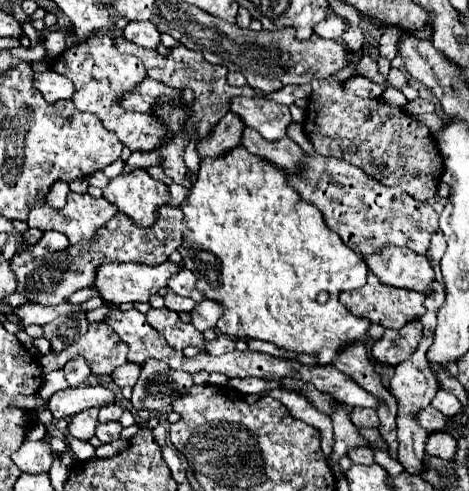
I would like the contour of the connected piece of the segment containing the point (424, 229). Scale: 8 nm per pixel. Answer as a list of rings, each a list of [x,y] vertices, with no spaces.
[[[313,154],[307,156],[303,162],[303,174],[289,174],[289,182],[295,184],[297,192],[301,194],[301,198],[305,198],[307,202],[315,204],[323,216],[327,226],[337,232],[341,236],[341,240],[359,256],[367,258],[375,252],[379,252],[381,248],[393,244],[393,246],[407,246],[417,254],[427,254],[429,248],[429,240],[431,236],[437,232],[437,220],[439,214],[433,210],[431,204],[427,202],[419,202],[413,196],[409,196],[407,192],[403,192],[401,188],[389,188],[383,186],[379,182],[375,182],[373,178],[367,178],[367,174],[363,174],[363,170],[359,170],[357,166],[351,166],[339,158],[327,158],[321,154]]]

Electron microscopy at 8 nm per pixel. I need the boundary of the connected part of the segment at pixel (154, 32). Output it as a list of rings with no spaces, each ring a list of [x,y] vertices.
[[[129,22],[123,28],[123,34],[127,40],[131,40],[137,46],[143,48],[157,48],[159,46],[159,30],[151,26],[151,22]]]

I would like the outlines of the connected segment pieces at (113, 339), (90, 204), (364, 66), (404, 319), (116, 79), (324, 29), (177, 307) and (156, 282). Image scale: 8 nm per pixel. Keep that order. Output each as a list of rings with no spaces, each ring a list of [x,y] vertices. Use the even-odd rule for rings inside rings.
[[[103,320],[89,324],[87,334],[63,350],[63,354],[67,354],[67,360],[77,356],[85,358],[91,366],[91,372],[97,376],[111,376],[113,370],[127,364],[127,352],[127,344]]]
[[[69,192],[67,194],[67,204],[59,210],[51,208],[47,204],[47,200],[37,200],[29,218],[27,218],[27,224],[29,224],[29,228],[37,228],[37,230],[59,230],[69,238],[71,244],[75,244],[79,240],[91,240],[95,236],[95,230],[99,226],[103,226],[115,214],[117,214],[115,206],[111,206],[105,198],[91,198],[89,194]]]
[[[363,54],[361,62],[359,62],[359,74],[365,78],[371,78],[373,82],[379,82],[383,88],[387,88],[387,78],[377,72],[377,62],[373,58],[369,58],[367,54]]]
[[[375,274],[367,276],[367,284],[363,288],[339,294],[339,302],[347,310],[353,310],[353,314],[365,316],[367,320],[381,324],[383,328],[399,328],[399,326],[405,326],[411,318],[419,318],[423,314],[423,300],[425,300],[425,296],[421,292],[387,286],[387,284],[379,282],[379,278]]]
[[[97,36],[81,46],[73,46],[69,50],[65,50],[53,62],[51,70],[73,80],[73,84],[77,88],[75,98],[73,98],[75,106],[83,112],[95,114],[103,122],[103,126],[107,130],[115,132],[119,136],[119,140],[125,146],[129,146],[133,152],[135,150],[155,150],[163,144],[163,136],[167,134],[167,130],[161,126],[159,120],[151,118],[149,114],[127,112],[119,106],[121,94],[133,90],[133,86],[145,78],[145,68],[137,56],[117,52],[117,48],[113,46],[113,38]]]
[[[327,16],[321,24],[317,24],[315,34],[323,36],[323,38],[331,38],[331,40],[341,40],[345,28],[347,28],[347,24],[345,24],[343,18],[339,18],[339,16]]]
[[[167,292],[165,296],[165,308],[173,310],[173,312],[191,312],[195,306],[195,302],[191,298],[185,298],[185,296],[179,296],[175,292]]]
[[[163,262],[155,266],[143,266],[143,264],[107,264],[99,266],[95,288],[99,288],[101,298],[113,304],[121,302],[149,302],[151,296],[155,296],[161,288],[167,288],[167,282],[171,276],[175,276],[181,270],[175,262]]]

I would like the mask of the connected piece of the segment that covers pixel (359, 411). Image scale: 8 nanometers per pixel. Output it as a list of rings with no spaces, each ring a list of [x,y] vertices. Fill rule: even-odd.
[[[353,408],[349,416],[355,426],[377,426],[379,424],[379,416],[371,408]]]

